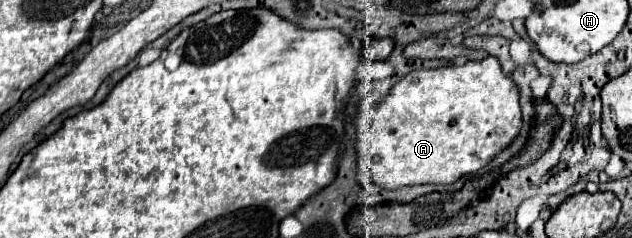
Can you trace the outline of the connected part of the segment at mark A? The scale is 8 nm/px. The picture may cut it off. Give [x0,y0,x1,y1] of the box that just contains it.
[359,56,521,190]

